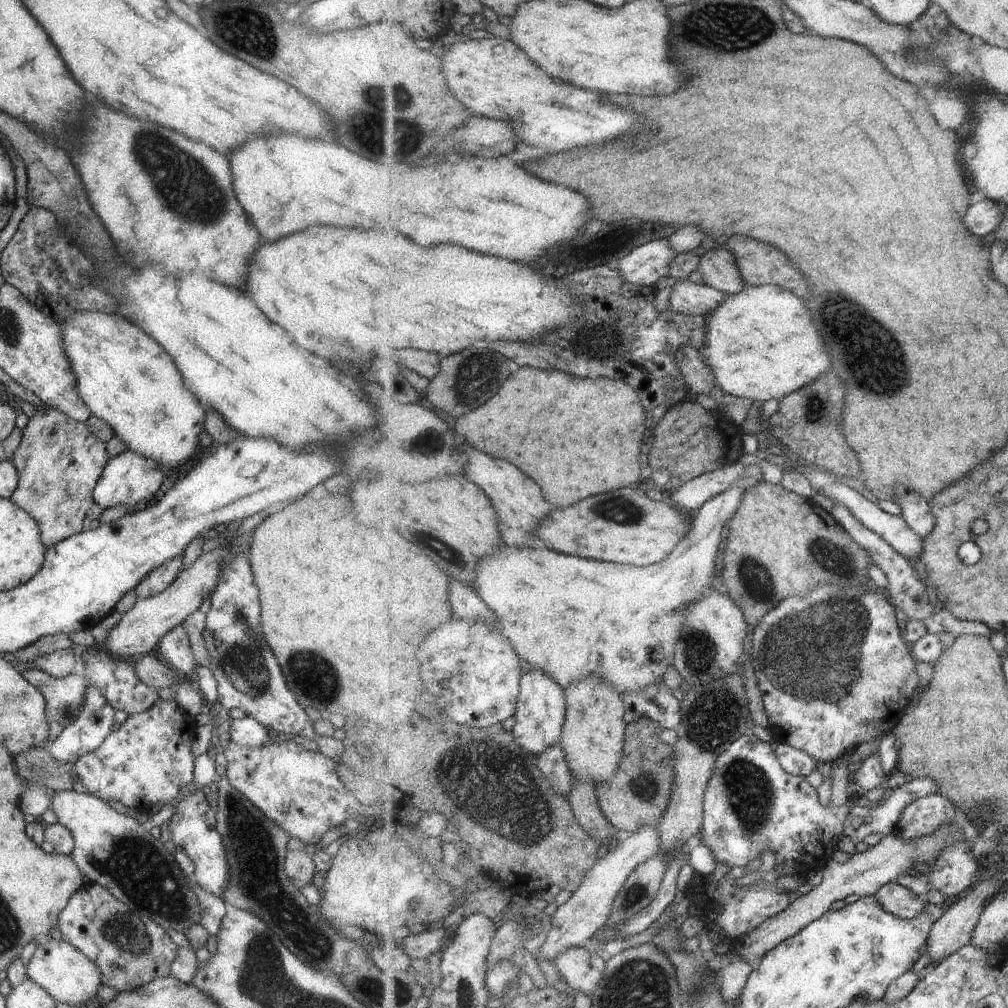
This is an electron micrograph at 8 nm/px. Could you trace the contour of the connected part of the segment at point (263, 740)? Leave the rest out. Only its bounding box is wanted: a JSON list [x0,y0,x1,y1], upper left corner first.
[229,716,277,747]

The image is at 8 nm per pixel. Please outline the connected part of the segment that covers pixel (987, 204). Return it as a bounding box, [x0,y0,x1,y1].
[967,198,1005,236]

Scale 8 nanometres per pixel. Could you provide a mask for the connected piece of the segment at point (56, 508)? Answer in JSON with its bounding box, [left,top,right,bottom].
[8,405,110,547]

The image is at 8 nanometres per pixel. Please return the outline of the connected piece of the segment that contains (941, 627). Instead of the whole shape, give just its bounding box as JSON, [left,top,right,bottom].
[923,608,993,638]

